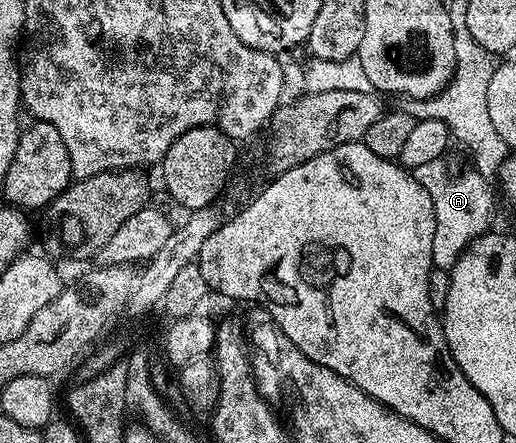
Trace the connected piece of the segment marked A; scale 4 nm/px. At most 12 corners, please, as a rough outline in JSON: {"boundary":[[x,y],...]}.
{"boundary":[[414,168],[434,201],[433,268],[451,269],[492,223],[497,196],[475,169]]}

